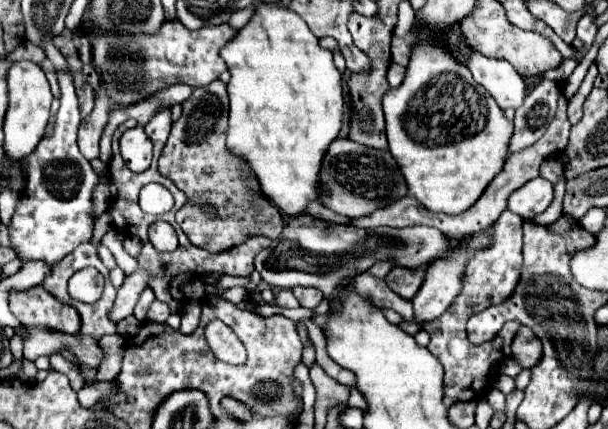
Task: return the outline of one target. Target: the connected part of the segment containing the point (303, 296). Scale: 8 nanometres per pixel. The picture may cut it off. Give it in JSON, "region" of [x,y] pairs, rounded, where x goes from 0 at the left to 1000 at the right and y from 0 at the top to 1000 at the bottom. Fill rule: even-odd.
{"region":[[[482,669],[482,688],[488,692],[492,711],[505,720],[518,720],[531,697],[531,683],[518,669]]]}

